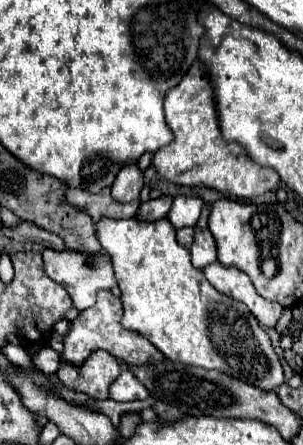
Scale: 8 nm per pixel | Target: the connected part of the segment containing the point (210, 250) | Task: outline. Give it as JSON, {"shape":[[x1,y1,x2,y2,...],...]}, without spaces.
{"shape":[[196,228,196,238,190,248,192,254,192,266,198,270,204,270,208,264,216,262,216,242,208,230]]}

